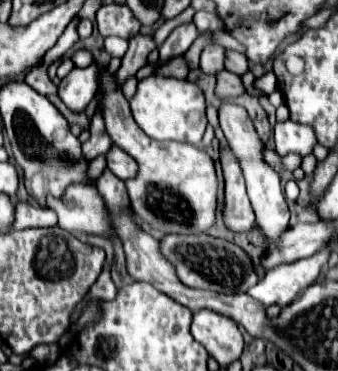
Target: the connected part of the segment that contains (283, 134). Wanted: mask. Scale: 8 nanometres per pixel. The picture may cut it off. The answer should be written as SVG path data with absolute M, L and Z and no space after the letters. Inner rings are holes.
M291 120L275 124L275 146L279 156L297 154L303 158L313 152L315 144L317 144L317 136L311 126L295 124Z

